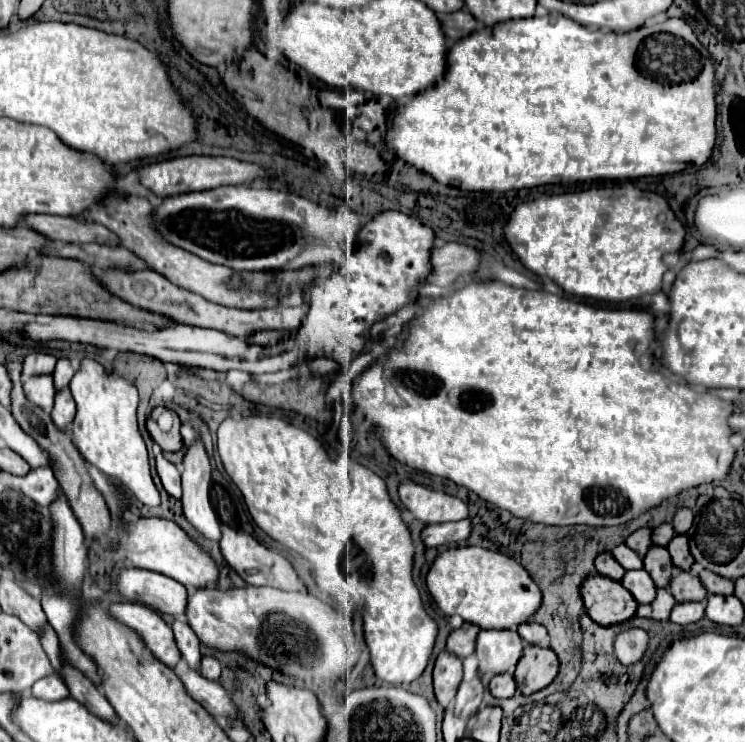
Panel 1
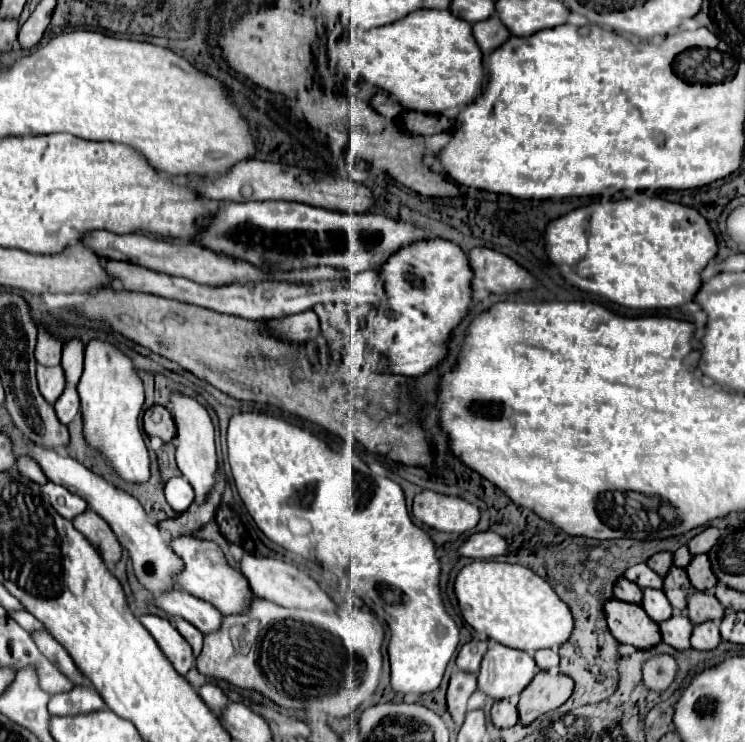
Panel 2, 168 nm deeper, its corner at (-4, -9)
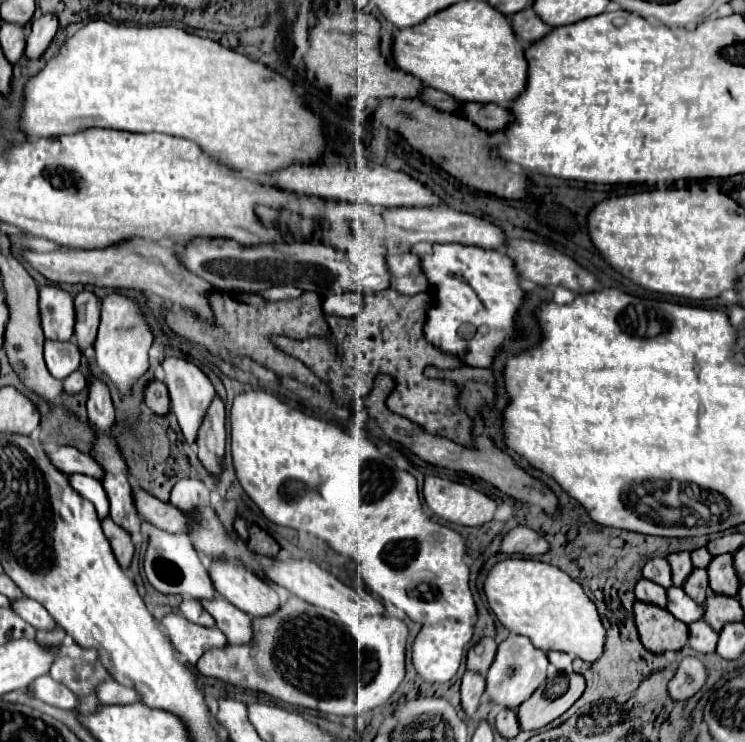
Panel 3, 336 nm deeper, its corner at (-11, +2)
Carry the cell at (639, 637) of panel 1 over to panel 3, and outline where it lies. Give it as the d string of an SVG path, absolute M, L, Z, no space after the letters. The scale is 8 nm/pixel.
M684 657L674 679L668 685L670 697L674 701L688 701L706 685L706 679L708 679L708 669L704 667L704 663L696 657Z

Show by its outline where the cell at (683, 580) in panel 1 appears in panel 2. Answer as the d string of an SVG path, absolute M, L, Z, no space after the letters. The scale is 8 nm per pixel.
M695 590L687 600L687 612L693 624L705 622L705 620L721 620L725 614L725 608L721 608L719 600L711 592L699 592Z

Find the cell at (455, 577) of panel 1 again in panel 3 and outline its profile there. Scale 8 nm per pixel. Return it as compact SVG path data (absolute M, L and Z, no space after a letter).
M506 559L492 567L484 591L498 621L516 635L528 637L540 651L564 651L586 663L604 653L606 629L594 601L568 573L536 559Z

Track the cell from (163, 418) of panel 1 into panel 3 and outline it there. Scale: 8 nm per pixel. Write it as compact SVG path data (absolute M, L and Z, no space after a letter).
M154 379L144 387L144 403L156 413L156 415L166 415L170 411L170 401L168 401L168 389L162 381Z

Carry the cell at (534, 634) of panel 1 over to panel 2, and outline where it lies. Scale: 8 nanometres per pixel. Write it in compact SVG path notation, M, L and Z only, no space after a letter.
M553 648L537 650L537 652L535 652L535 662L537 662L539 670L557 672L557 668L559 668L559 654L557 654L557 650L553 650Z

